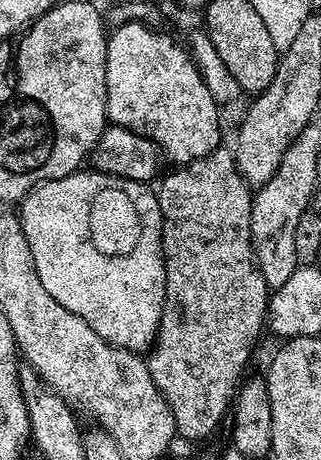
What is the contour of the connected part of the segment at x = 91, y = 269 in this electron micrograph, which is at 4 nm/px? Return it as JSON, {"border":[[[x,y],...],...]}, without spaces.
{"border":[[[79,169],[73,175],[65,175],[62,179],[47,179],[45,183],[39,183],[21,200],[20,218],[24,237],[28,237],[28,249],[32,249],[32,261],[36,261],[40,285],[44,285],[44,289],[48,289],[48,293],[52,293],[52,297],[56,297],[56,301],[64,305],[64,309],[76,313],[76,317],[84,317],[84,321],[88,321],[88,325],[92,325],[92,329],[96,329],[96,333],[100,333],[100,337],[104,337],[112,345],[139,353],[149,352],[158,337],[158,326],[166,304],[166,260],[162,257],[162,214],[157,194],[145,183],[105,175],[103,171]]]}

